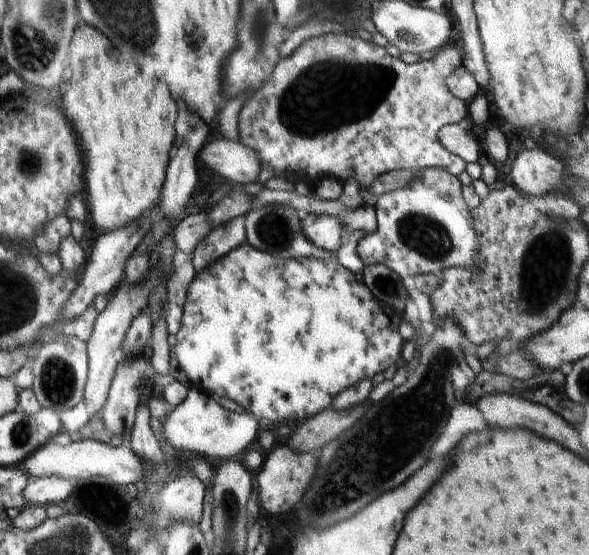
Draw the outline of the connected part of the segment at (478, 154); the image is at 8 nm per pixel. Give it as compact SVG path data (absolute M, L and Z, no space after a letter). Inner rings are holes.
M466 123L442 126L439 130L439 140L445 150L452 151L455 156L459 156L466 163L484 161L482 141L479 141L472 128Z

